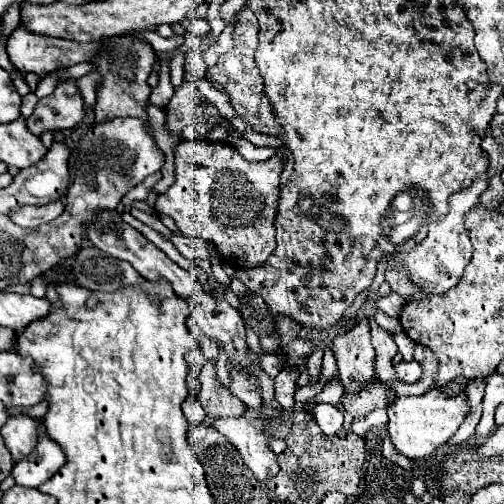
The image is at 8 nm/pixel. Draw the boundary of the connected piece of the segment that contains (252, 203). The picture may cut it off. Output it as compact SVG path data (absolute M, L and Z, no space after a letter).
M183 140L175 150L175 182L173 186L157 196L155 210L171 216L175 226L185 236L197 236L207 242L213 242L219 256L237 270L255 268L267 260L271 254L271 244L275 248L275 200L279 196L281 186L281 172L285 160L281 156L273 156L265 162L247 162L233 146L225 142L211 142L211 140Z

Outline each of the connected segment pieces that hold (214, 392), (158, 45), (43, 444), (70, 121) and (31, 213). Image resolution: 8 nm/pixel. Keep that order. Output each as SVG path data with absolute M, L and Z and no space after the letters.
M207 362L205 370L201 370L199 384L201 384L199 404L207 414L205 422L211 422L215 418L235 418L245 414L247 408L243 406L243 402L239 402L239 398L235 398L227 388L219 384L213 362Z
M153 30L141 32L141 38L143 38L145 42L149 42L155 52L169 52L169 50L173 50L173 48L177 48L177 46L183 44L183 38L181 38L181 36L163 38L163 36L159 36L157 32L153 32Z
M43 432L39 434L39 444L35 450L25 458L25 462L17 462L13 466L13 478L17 486L27 486L27 488L37 488L43 482L47 482L59 466L63 466L65 458L59 446L51 442Z
M75 80L57 84L55 92L41 98L35 112L27 118L27 128L31 134L41 136L43 132L57 132L73 128L85 116L83 98L77 92Z
M51 202L45 206L21 206L15 212L9 212L11 222L15 222L21 228L39 228L45 222L51 222L63 212L61 202Z

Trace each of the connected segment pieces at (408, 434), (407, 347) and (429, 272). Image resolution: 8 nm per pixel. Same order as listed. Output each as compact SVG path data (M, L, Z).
M431 388L429 392L421 396L409 396L409 398L397 398L389 408L389 438L395 450L409 460L421 460L431 456L439 446L445 444L449 436L457 432L465 416L469 414L469 406L465 402L465 394L459 394L455 398L447 398L439 388Z
M405 332L394 335L394 340L399 349L399 353L403 356L403 360L406 362L413 360L413 346L415 346L415 342Z
M481 174L473 186L469 186L467 190L459 190L455 192L451 198L449 198L449 214L443 216L439 222L433 222L429 226L429 232L427 232L427 238L421 240L411 252L399 252L399 254L393 254L389 258L389 266L395 266L395 268L403 268L409 272L409 278L415 286L419 286L423 292L429 292L429 294L443 294L447 290L451 290L467 262L471 260L471 242L467 238L467 230L463 226L463 218L465 214L477 204L479 200L479 194L487 188L487 174Z

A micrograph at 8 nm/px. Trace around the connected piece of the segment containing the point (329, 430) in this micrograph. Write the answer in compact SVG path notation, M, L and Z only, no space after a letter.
M317 404L313 410L313 416L315 416L321 432L327 436L337 434L343 426L343 414L331 404Z

